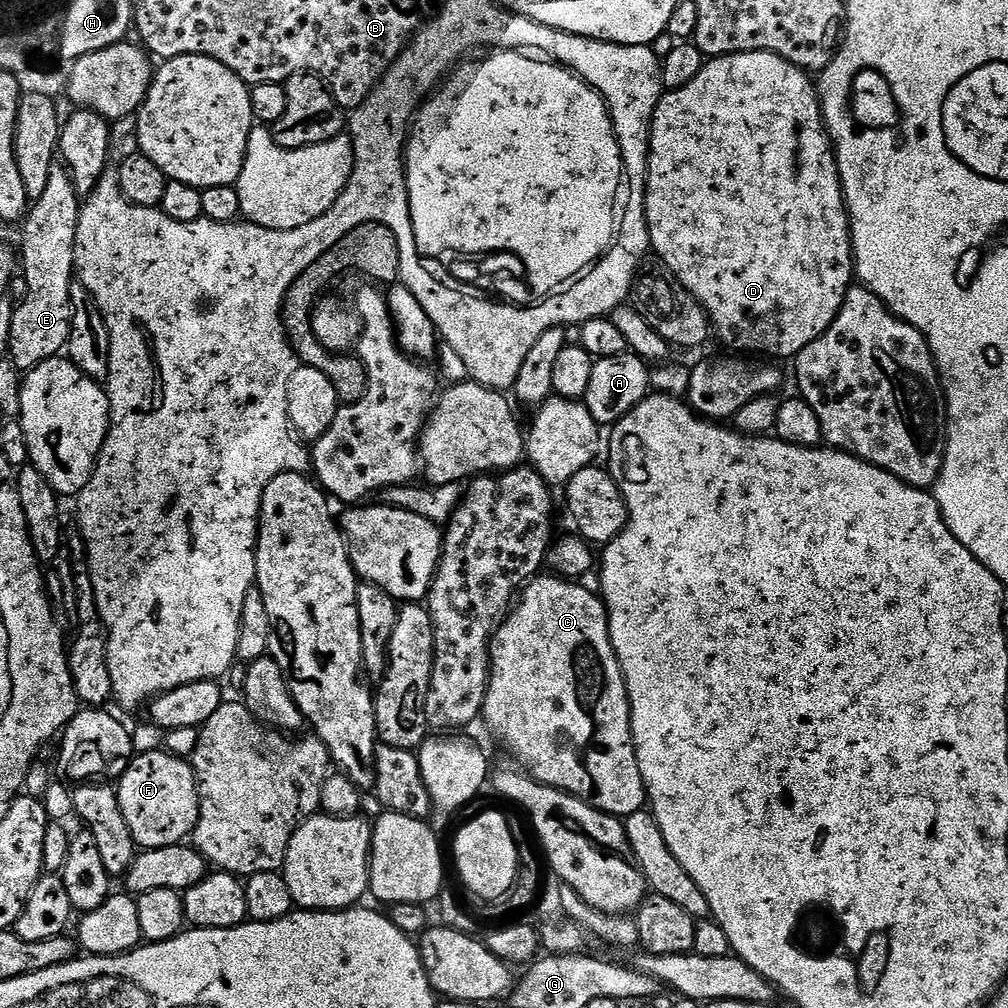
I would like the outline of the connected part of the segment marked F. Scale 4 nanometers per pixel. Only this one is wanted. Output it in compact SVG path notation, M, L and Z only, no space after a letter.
M167 750L140 754L127 765L118 785L122 814L133 838L144 850L185 843L200 817L200 795L191 763Z

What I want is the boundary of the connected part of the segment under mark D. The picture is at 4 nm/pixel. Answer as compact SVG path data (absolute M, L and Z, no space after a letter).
M743 52L733 56L718 56L709 59L705 63L704 69L694 78L694 82L686 82L686 86L673 88L665 91L661 96L656 113L652 119L652 137L650 138L650 158L648 159L648 185L646 186L646 222L648 223L648 233L652 243L651 251L657 252L659 263L664 264L682 282L682 286L694 299L704 307L708 313L711 331L728 348L737 348L735 350L740 354L752 354L748 352L757 352L755 354L760 358L772 358L768 356L788 356L794 358L803 348L810 346L821 334L825 332L834 322L834 318L840 312L840 307L844 304L844 299L849 288L854 284L854 261L852 259L852 231L848 225L848 209L844 207L844 191L840 185L840 175L836 165L836 153L832 147L832 141L828 139L828 133L824 127L824 113L820 110L820 93L813 77L804 69L794 66L789 60L784 60L780 56L775 56L772 52Z

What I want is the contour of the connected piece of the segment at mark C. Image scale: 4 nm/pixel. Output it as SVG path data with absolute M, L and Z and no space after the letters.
M540 574L535 578L529 579L528 583L524 585L522 591L519 593L518 599L511 605L510 611L505 615L499 628L492 633L492 639L490 641L490 675L488 678L488 689L486 690L486 696L484 698L484 711L482 713L483 723L488 723L489 730L492 731L494 735L500 736L501 742L504 743L505 750L517 760L515 763L519 765L527 775L531 776L533 780L538 781L539 784L548 784L551 788L556 788L560 792L568 792L572 796L587 798L589 806L597 808L599 812L606 812L610 816L615 816L617 818L633 816L634 813L641 811L641 809L645 807L648 799L648 791L644 788L644 783L642 782L642 770L638 770L638 758L634 750L634 742L632 741L632 719L630 718L628 691L626 690L626 682L624 681L622 670L620 669L620 663L614 654L614 646L610 642L610 634L608 633L608 609L604 607L604 601L599 595L584 589L578 582L573 582L571 579L563 579L555 574L547 574L548 576L544 575L545 574Z

